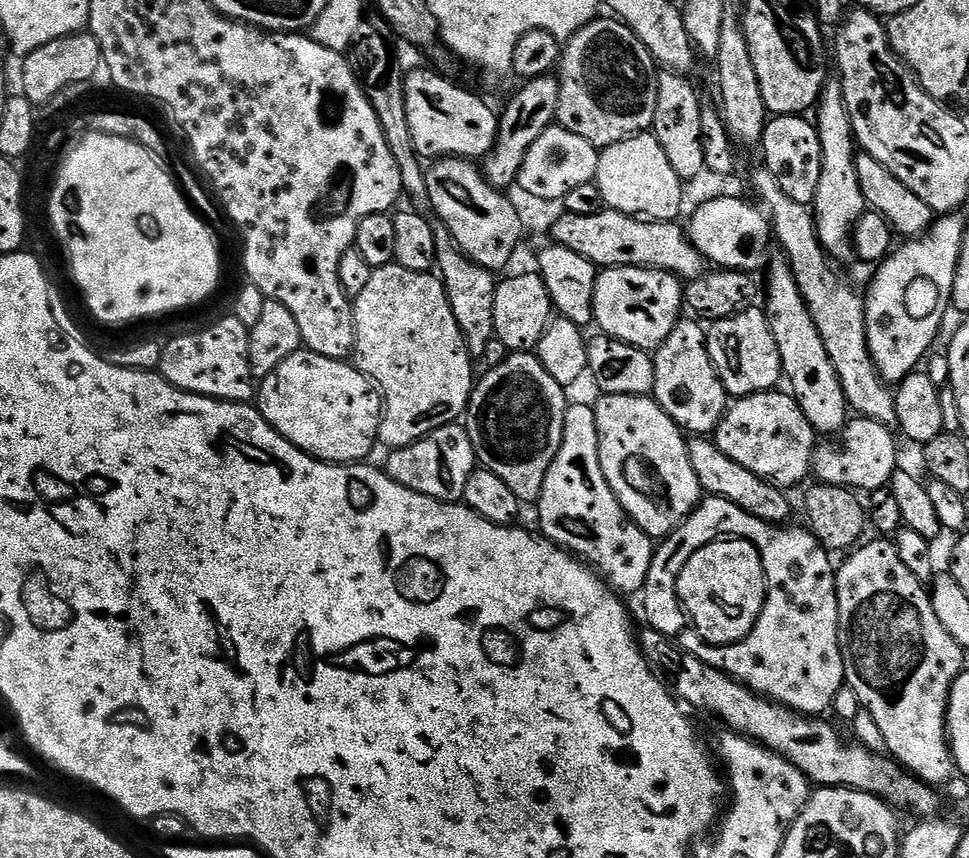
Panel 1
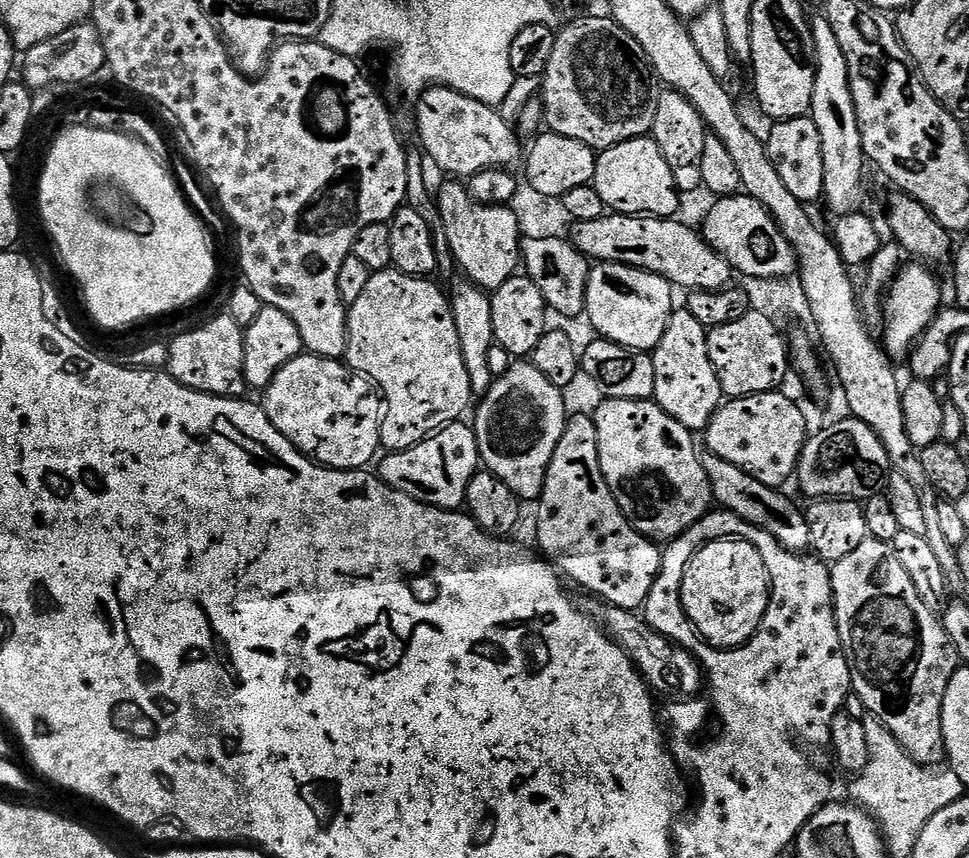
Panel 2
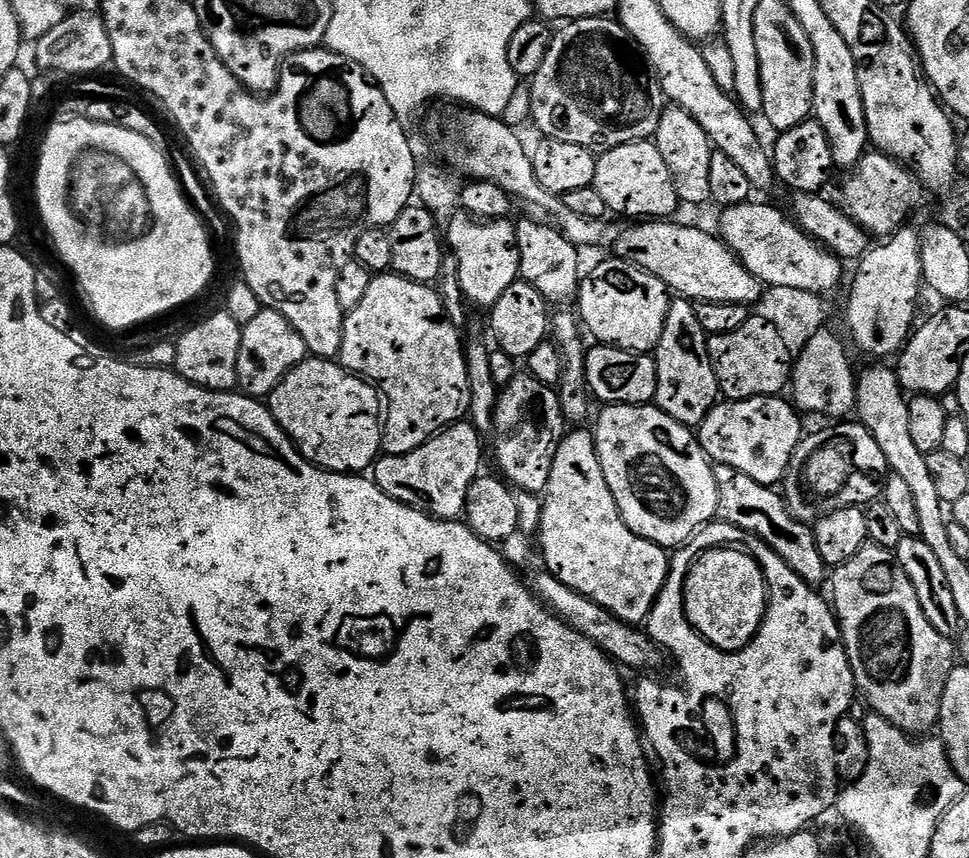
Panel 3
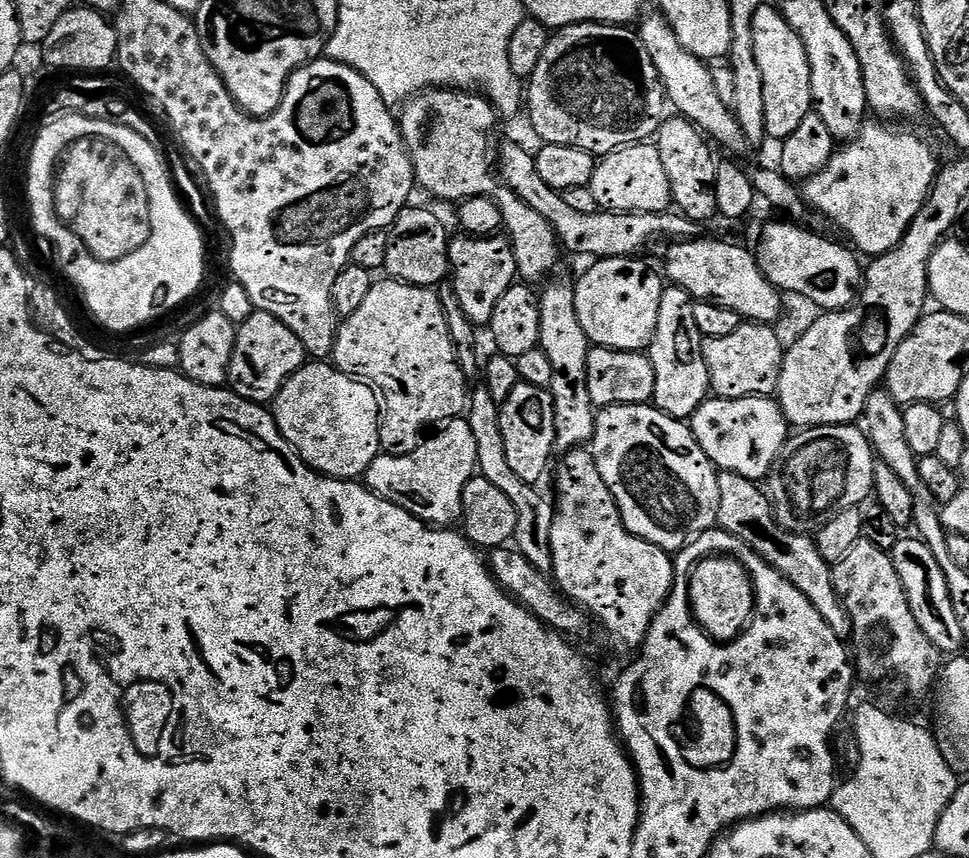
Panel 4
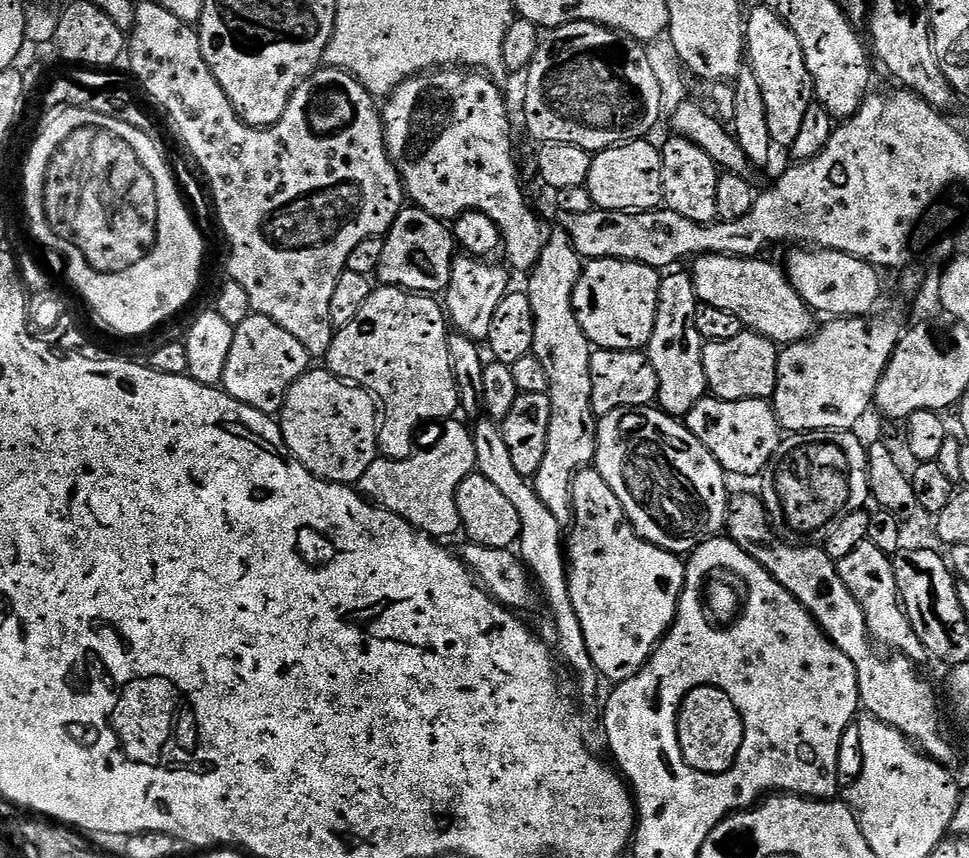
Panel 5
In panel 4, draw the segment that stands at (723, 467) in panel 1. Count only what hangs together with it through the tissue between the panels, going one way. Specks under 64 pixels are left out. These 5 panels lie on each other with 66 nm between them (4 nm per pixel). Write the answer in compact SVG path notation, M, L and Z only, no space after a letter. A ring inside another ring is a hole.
M720 472L718 475L718 528L728 531L736 539L740 539L753 553L762 559L769 560L776 568L781 568L783 575L799 586L812 603L820 609L826 622L841 636L852 635L852 622L848 619L848 611L844 602L836 592L833 565L825 562L818 550L815 539L803 532L788 532L776 520L772 509L772 501L767 491L757 481L747 480L733 472Z

